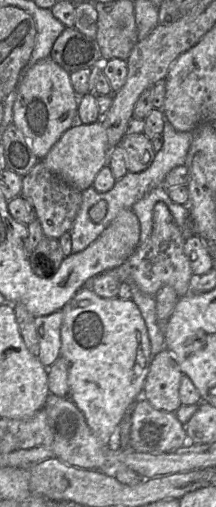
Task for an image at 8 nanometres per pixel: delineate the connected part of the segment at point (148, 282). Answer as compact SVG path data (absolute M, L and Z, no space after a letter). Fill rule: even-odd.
M158 202L153 212L153 229L145 242L140 242L136 250L122 264L124 272L146 294L154 296L164 286L172 287L177 296L191 292L193 280L189 260L184 252L186 237L176 224L173 215L164 202Z

